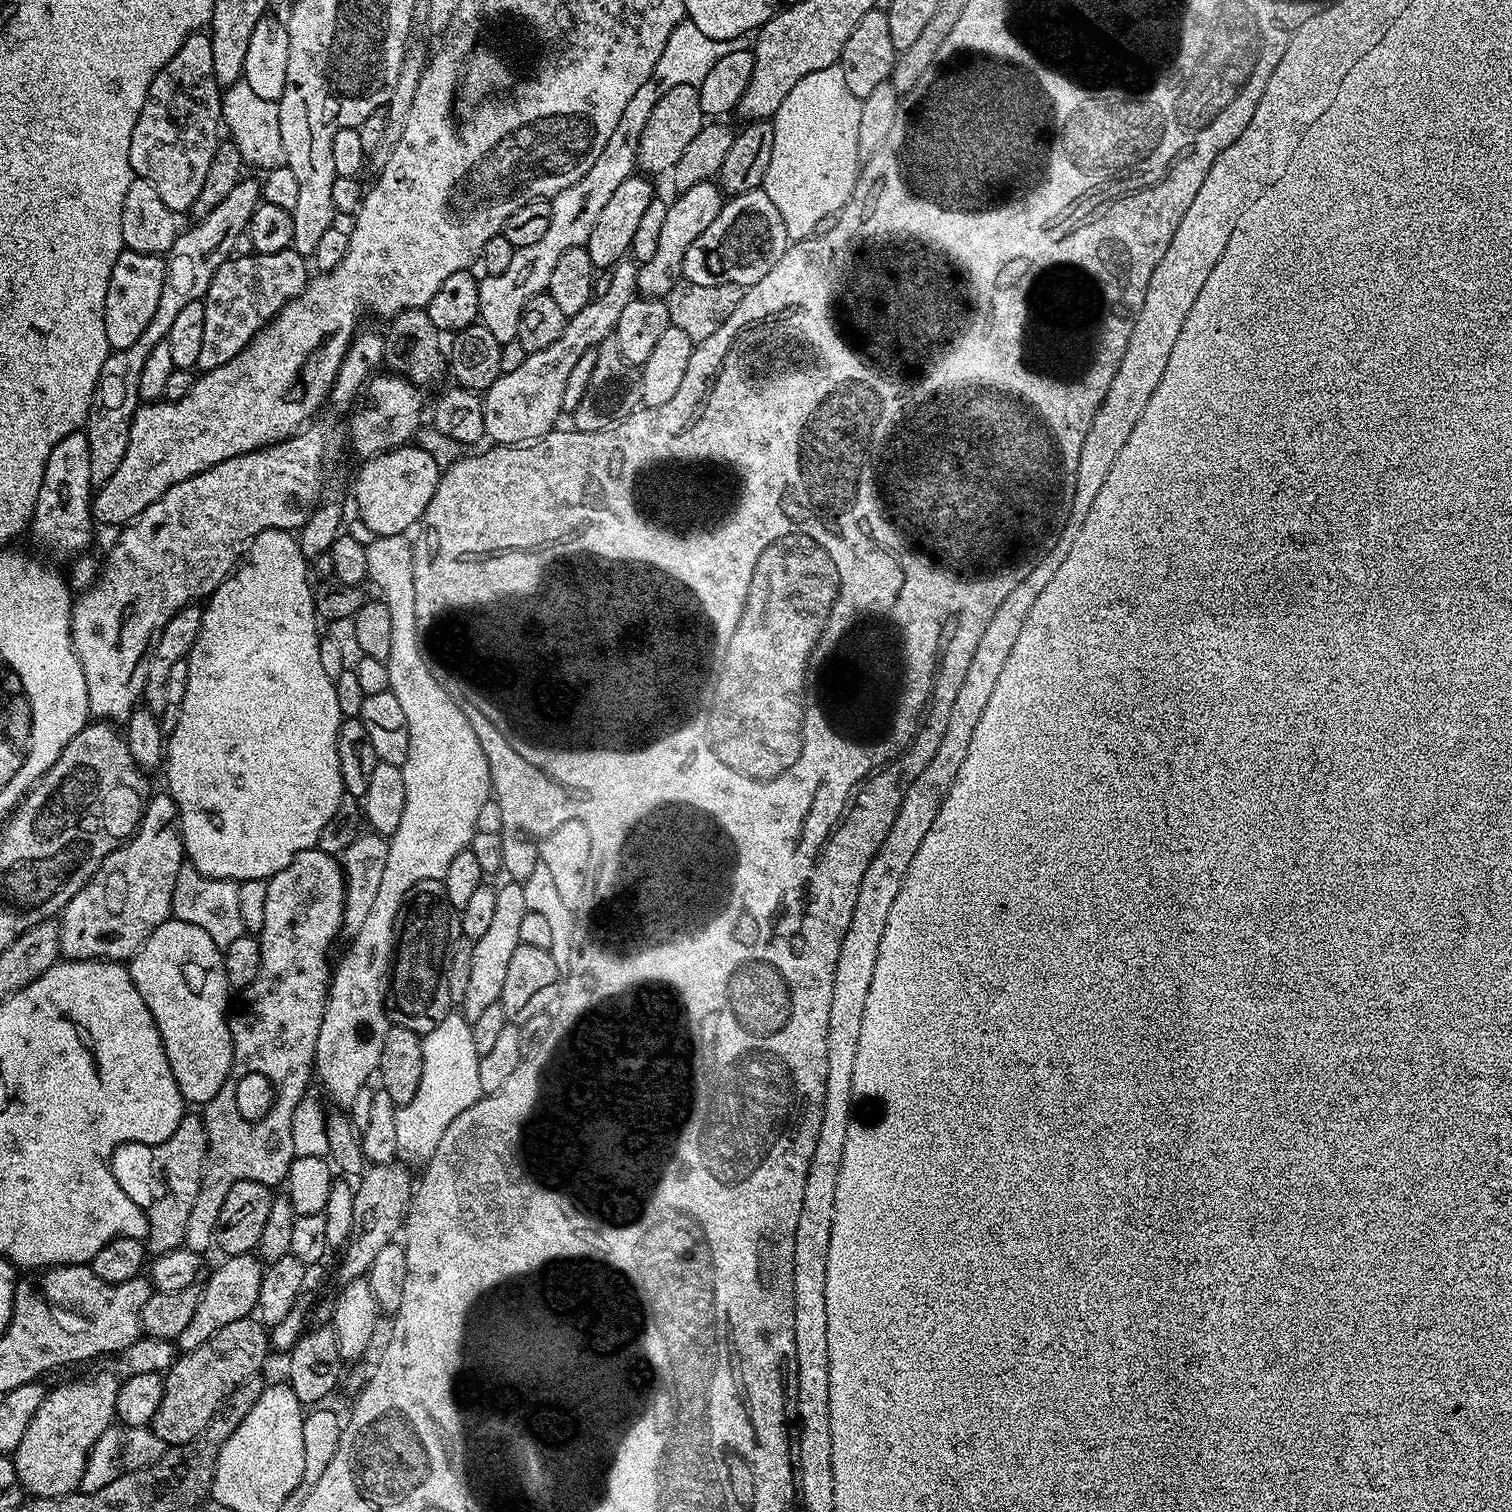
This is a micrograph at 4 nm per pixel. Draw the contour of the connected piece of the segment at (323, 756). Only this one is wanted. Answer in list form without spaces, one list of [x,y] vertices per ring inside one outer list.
[[[271,528],[265,532],[258,533],[252,537],[252,543],[247,545],[246,555],[243,557],[242,563],[233,571],[232,575],[227,576],[216,588],[211,596],[207,597],[206,603],[203,605],[204,617],[202,618],[202,626],[198,638],[194,642],[192,651],[188,653],[188,677],[186,678],[186,698],[182,698],[182,710],[178,714],[178,726],[174,726],[174,730],[170,733],[166,740],[166,768],[168,764],[168,788],[167,795],[171,796],[172,801],[178,806],[180,811],[180,833],[184,839],[184,855],[187,863],[193,864],[199,872],[206,874],[210,878],[222,878],[223,880],[268,880],[278,874],[284,867],[288,866],[291,860],[300,851],[307,848],[315,848],[319,845],[320,835],[322,834],[322,826],[326,826],[326,822],[330,822],[330,818],[334,818],[334,814],[338,810],[338,802],[346,795],[344,791],[344,783],[342,782],[342,774],[338,766],[338,750],[336,743],[338,742],[338,730],[340,729],[340,721],[342,719],[338,710],[338,694],[336,693],[336,685],[334,681],[326,676],[322,670],[321,659],[319,658],[319,644],[322,632],[316,629],[318,625],[318,617],[316,615],[316,607],[314,606],[313,585],[308,585],[308,568],[309,561],[304,559],[302,550],[300,549],[300,541],[291,531],[283,528]]]

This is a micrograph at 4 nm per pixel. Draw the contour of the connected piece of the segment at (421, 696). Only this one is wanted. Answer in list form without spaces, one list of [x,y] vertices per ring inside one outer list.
[[[407,535],[402,536],[377,536],[372,544],[366,547],[366,566],[368,567],[368,580],[377,588],[379,599],[383,600],[386,610],[390,610],[391,623],[391,637],[390,637],[390,654],[387,658],[388,669],[390,670],[390,686],[388,691],[394,694],[394,698],[398,698],[398,703],[402,705],[402,711],[406,714],[406,726],[410,730],[410,750],[406,754],[406,762],[404,763],[404,781],[406,782],[406,810],[402,810],[402,822],[398,822],[398,830],[388,840],[389,858],[386,863],[386,870],[383,871],[383,879],[379,884],[378,895],[375,897],[374,906],[371,907],[370,914],[367,915],[366,922],[363,923],[362,928],[358,930],[356,935],[351,937],[352,945],[344,952],[344,957],[340,960],[340,965],[335,965],[334,975],[331,977],[331,987],[328,990],[328,1006],[324,1010],[324,1017],[322,1018],[322,1026],[318,1034],[318,1042],[316,1043],[316,1062],[314,1065],[315,1075],[318,1080],[324,1083],[324,1088],[337,1100],[342,1106],[348,1106],[354,1098],[354,1094],[358,1094],[358,1090],[362,1090],[369,1083],[368,1079],[373,1079],[374,1073],[380,1067],[380,1059],[382,1058],[382,1042],[386,1042],[386,1034],[390,1027],[388,1013],[384,1010],[384,994],[388,986],[388,978],[390,969],[392,967],[392,957],[396,947],[396,915],[402,906],[402,898],[406,894],[406,890],[410,890],[410,886],[414,886],[418,882],[426,882],[427,880],[443,880],[446,870],[450,870],[450,862],[454,859],[454,854],[465,851],[472,841],[472,836],[477,832],[476,823],[478,822],[478,810],[482,810],[482,804],[487,802],[490,798],[490,793],[494,788],[494,781],[492,778],[492,770],[488,767],[488,759],[480,745],[480,739],[476,737],[475,730],[472,729],[472,724],[468,720],[468,713],[462,707],[452,701],[452,696],[443,688],[442,685],[436,681],[434,673],[428,669],[428,664],[424,661],[424,652],[420,649],[421,633],[416,627],[416,599],[414,598],[414,570],[412,569],[412,558],[414,555],[414,544]]]

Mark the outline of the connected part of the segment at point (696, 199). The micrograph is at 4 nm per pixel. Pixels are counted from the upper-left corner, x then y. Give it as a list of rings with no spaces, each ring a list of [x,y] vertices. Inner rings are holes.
[[[712,180],[698,182],[690,188],[683,189],[679,195],[676,201],[673,199],[669,203],[666,210],[666,219],[662,225],[654,255],[637,267],[636,291],[641,296],[668,297],[670,290],[674,290],[674,286],[682,279],[682,262],[686,258],[686,250],[690,250],[690,245],[708,229],[710,222],[718,218],[718,214],[724,209],[726,203],[725,193],[719,183]]]

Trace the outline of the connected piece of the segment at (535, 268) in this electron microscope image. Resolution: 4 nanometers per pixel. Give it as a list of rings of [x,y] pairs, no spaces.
[[[622,110],[622,118],[618,126],[614,126],[614,134],[610,134],[610,142],[598,154],[598,162],[586,170],[586,174],[574,186],[562,190],[557,196],[551,197],[552,213],[550,226],[546,235],[534,246],[518,248],[514,259],[506,270],[497,276],[485,275],[480,280],[478,302],[480,303],[479,319],[498,338],[498,342],[505,344],[516,338],[518,334],[518,318],[522,318],[522,306],[534,298],[534,294],[545,291],[550,282],[550,274],[558,263],[558,258],[566,254],[571,248],[583,248],[590,238],[590,230],[594,230],[594,222],[598,222],[598,214],[602,214],[602,206],[614,194],[614,189],[621,182],[626,182],[628,176],[633,175],[636,163],[636,147],[640,141],[642,130],[646,126],[648,112],[627,112]]]

